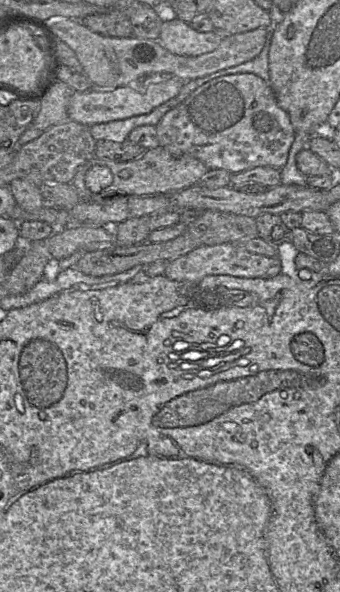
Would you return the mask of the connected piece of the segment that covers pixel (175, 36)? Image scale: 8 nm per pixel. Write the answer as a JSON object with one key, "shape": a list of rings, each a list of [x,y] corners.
{"shape":[[[179,19],[163,22],[157,38],[159,44],[179,56],[200,56],[214,51],[223,35],[216,30],[197,32],[188,23]]]}

